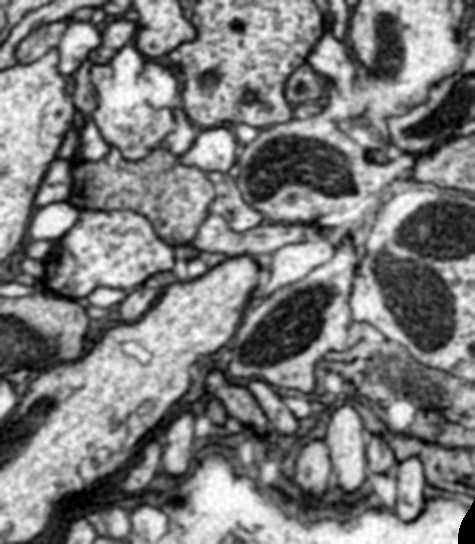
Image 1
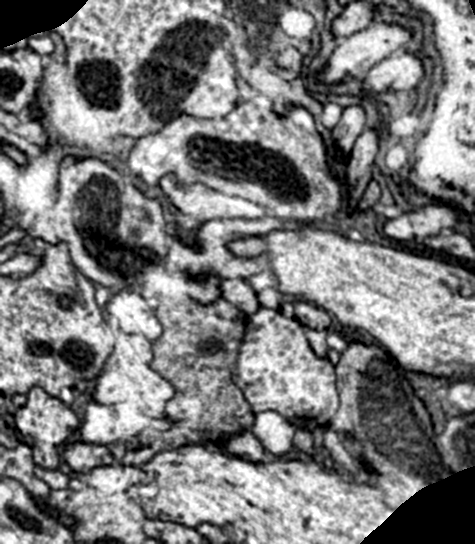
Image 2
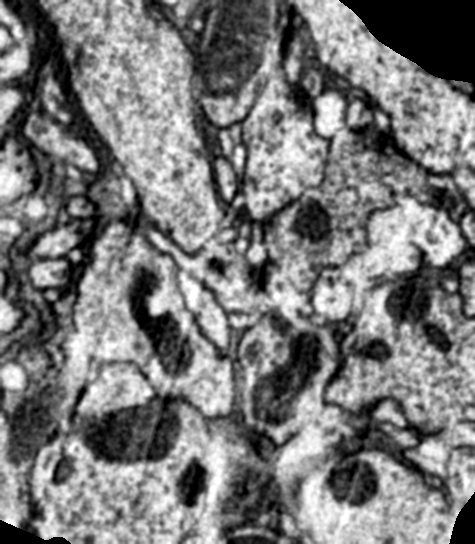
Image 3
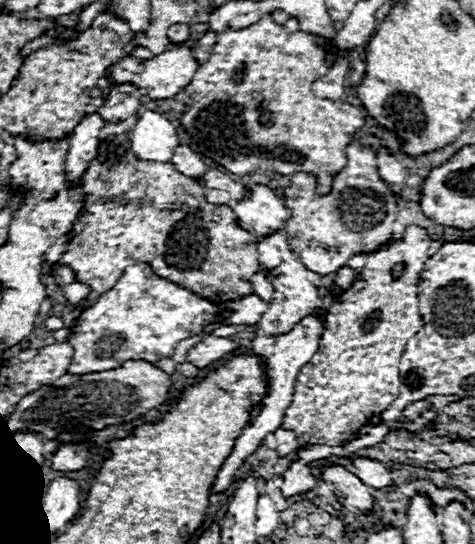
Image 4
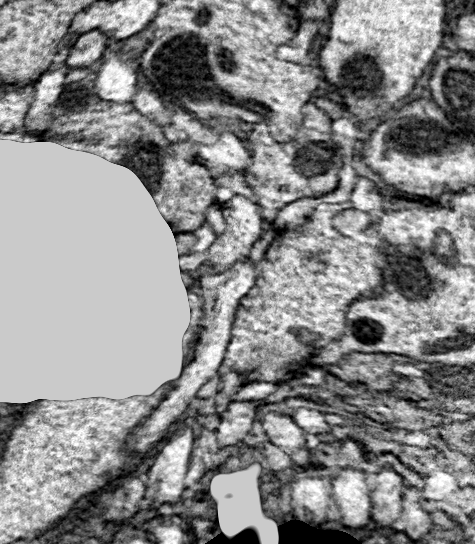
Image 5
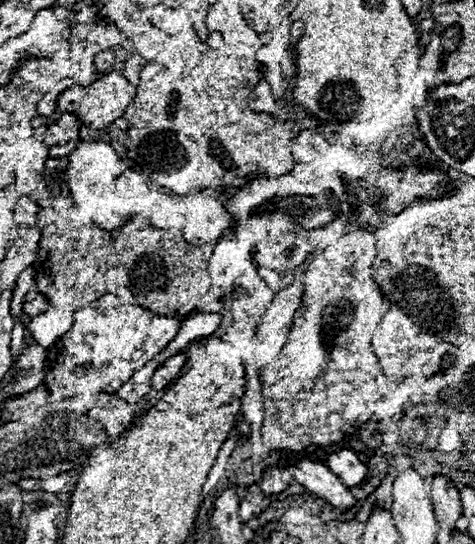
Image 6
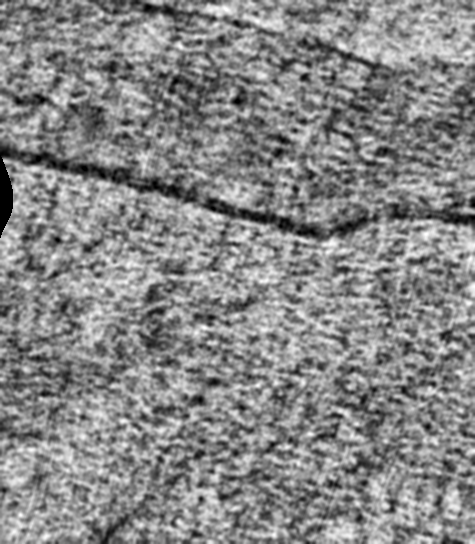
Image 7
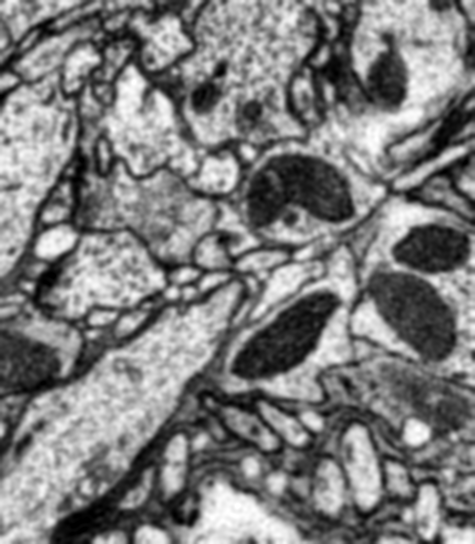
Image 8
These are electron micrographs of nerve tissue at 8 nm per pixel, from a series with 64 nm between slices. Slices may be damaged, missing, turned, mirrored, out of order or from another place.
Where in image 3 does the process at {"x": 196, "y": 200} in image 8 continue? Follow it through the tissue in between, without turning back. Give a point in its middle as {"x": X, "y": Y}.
{"x": 325, "y": 226}

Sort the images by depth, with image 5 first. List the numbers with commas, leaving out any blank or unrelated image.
5, 4, 7, 6, 3, 2, 8, 1

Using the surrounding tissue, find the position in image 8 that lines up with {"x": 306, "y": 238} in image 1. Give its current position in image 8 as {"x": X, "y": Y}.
{"x": 301, "y": 255}

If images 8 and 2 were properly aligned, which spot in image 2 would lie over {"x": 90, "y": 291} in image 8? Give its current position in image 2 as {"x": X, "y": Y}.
{"x": 301, "y": 376}

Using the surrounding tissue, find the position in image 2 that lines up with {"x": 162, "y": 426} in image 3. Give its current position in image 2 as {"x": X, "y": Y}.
{"x": 159, "y": 92}

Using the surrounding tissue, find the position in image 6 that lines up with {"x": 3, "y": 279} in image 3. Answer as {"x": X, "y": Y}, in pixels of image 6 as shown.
{"x": 372, "y": 496}

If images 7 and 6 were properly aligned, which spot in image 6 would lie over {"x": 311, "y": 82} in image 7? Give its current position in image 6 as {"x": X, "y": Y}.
{"x": 269, "y": 112}

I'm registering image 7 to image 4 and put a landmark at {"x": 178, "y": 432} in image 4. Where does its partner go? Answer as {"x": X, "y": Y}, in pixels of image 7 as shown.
{"x": 126, "y": 405}

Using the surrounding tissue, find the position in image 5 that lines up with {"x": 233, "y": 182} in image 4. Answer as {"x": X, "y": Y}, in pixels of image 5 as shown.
{"x": 193, "y": 119}

